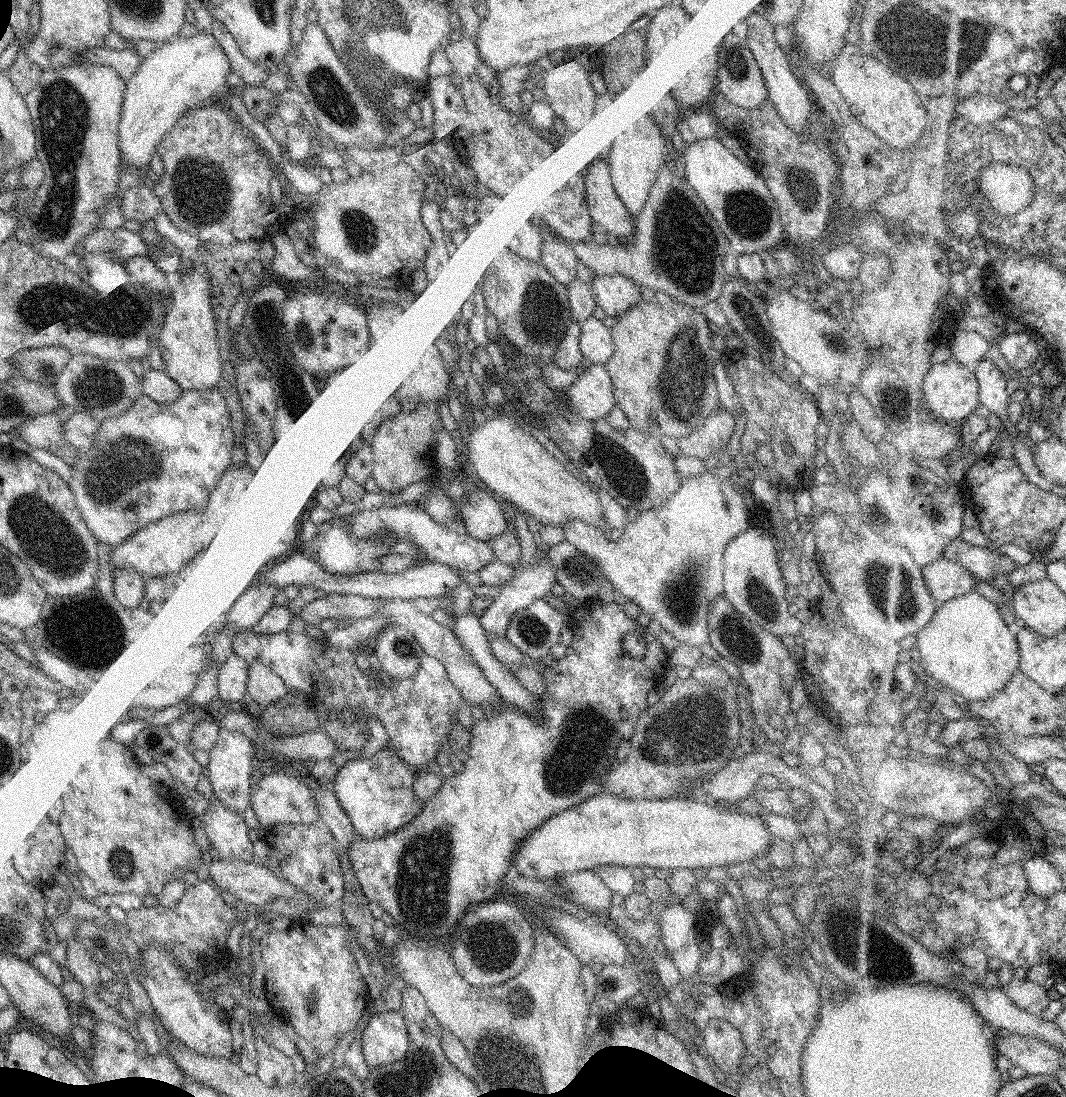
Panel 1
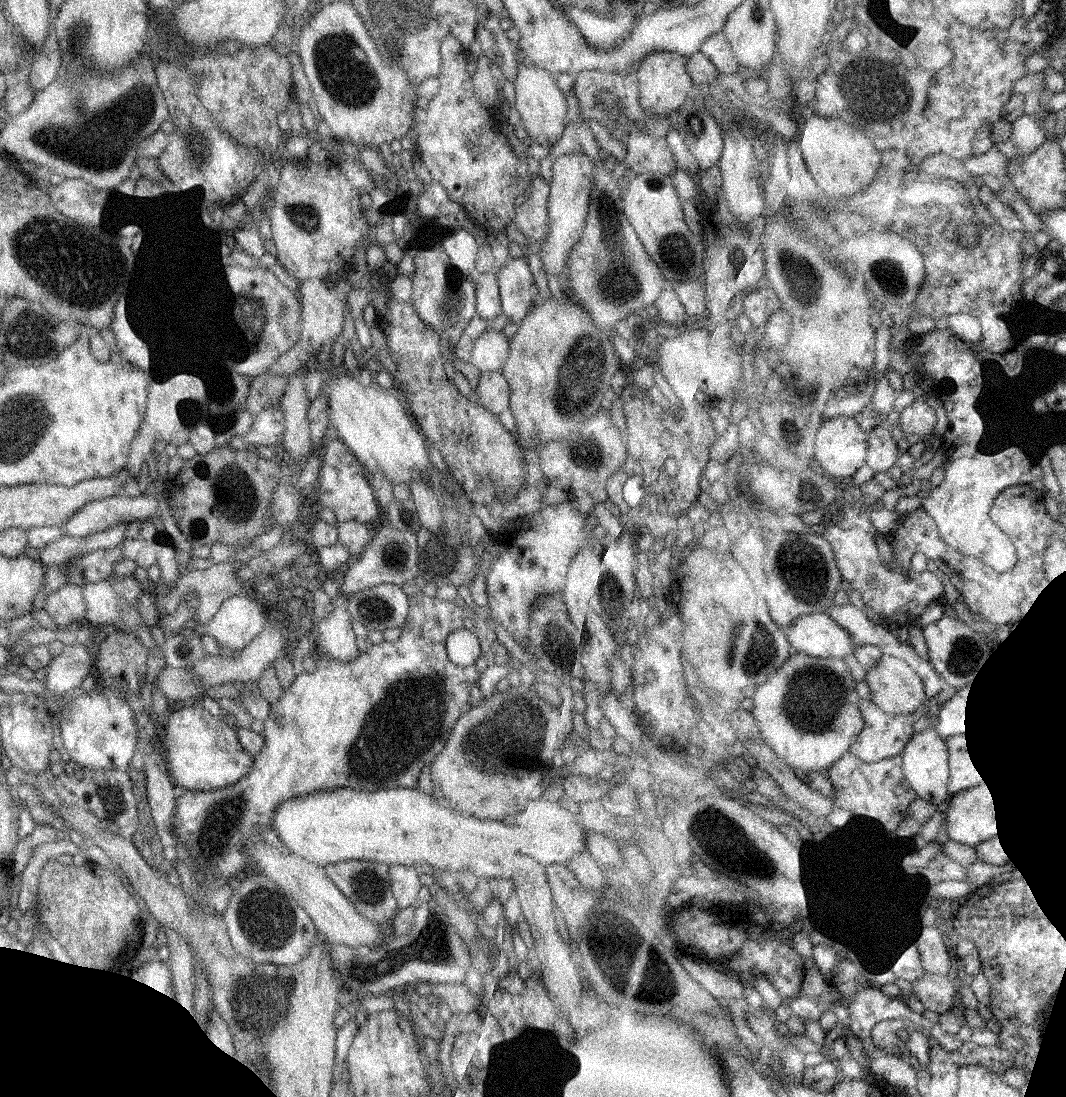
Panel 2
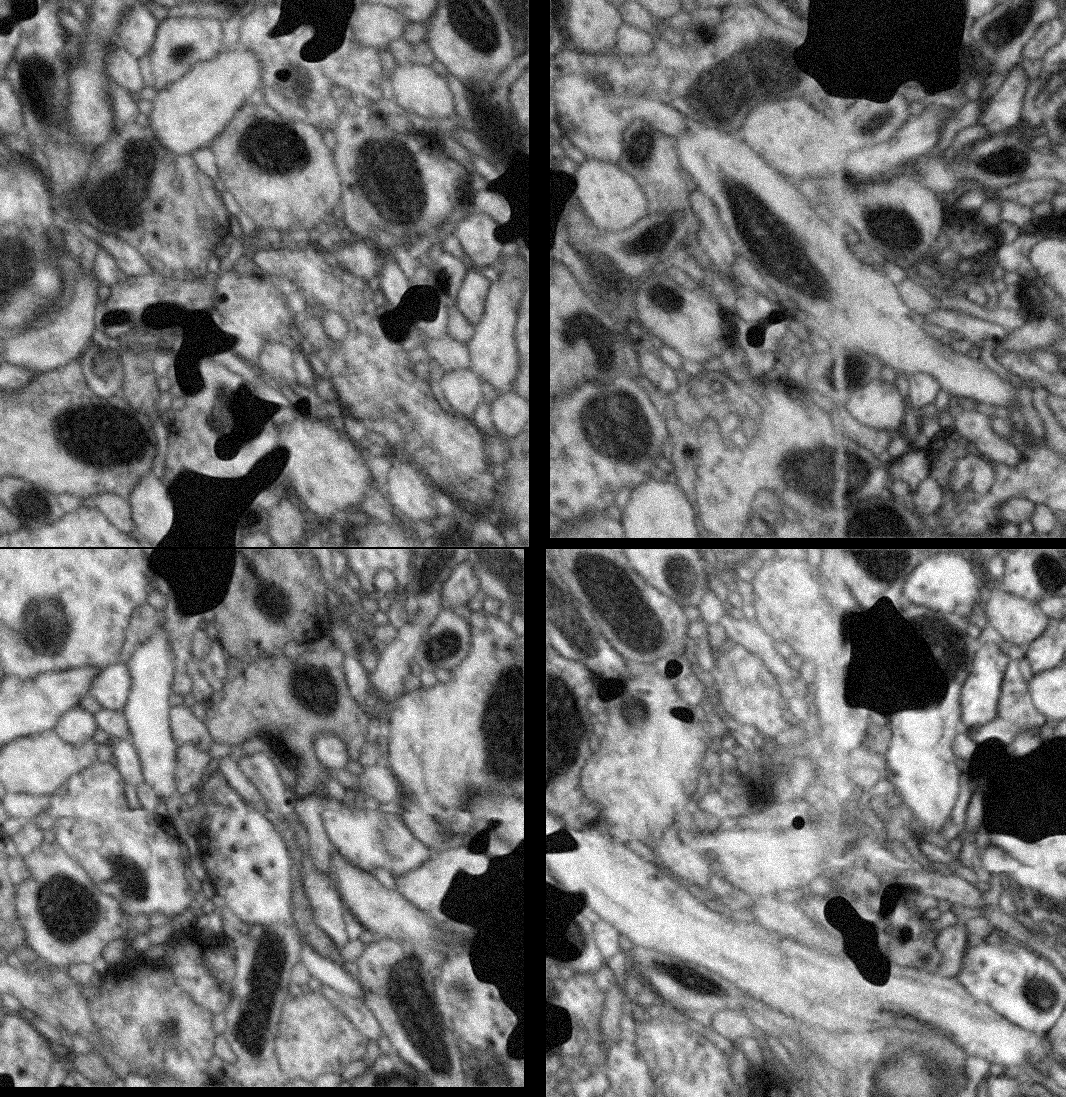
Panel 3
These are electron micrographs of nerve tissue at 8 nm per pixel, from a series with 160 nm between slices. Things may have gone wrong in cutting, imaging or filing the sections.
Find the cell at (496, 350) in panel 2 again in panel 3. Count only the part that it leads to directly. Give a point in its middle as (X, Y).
(462, 388)

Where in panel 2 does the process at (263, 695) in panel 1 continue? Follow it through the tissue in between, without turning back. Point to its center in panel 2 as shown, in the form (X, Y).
(102, 608)

